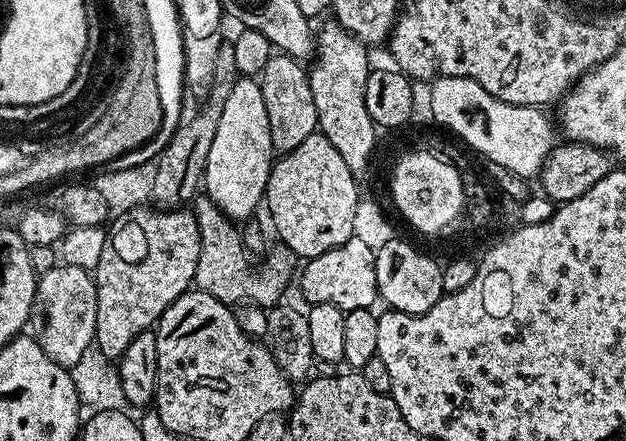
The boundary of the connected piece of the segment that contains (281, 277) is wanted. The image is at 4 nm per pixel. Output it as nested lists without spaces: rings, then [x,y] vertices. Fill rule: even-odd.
[[[201,192],[192,199],[191,209],[195,224],[199,224],[199,264],[193,277],[196,289],[215,296],[215,300],[226,304],[252,303],[254,306],[270,308],[280,303],[286,296],[285,289],[289,281],[294,281],[295,255],[283,244],[272,247],[265,258],[265,263],[256,270],[249,263],[249,254],[241,243],[241,234],[236,230],[234,219],[225,215],[209,195]]]

